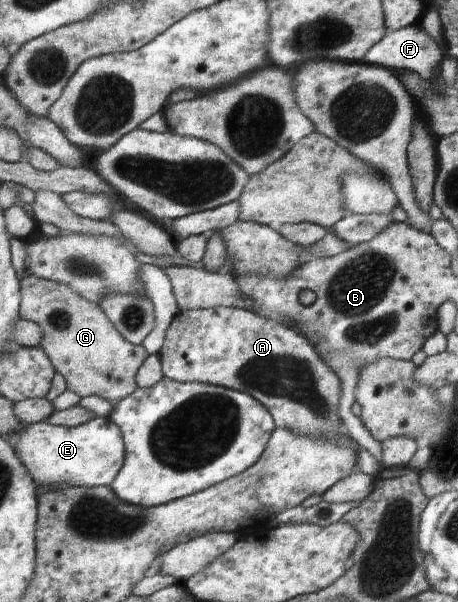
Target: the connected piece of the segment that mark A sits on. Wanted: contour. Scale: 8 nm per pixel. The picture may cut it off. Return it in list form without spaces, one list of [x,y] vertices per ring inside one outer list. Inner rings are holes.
[[[241,308],[179,311],[165,332],[158,354],[163,376],[178,382],[208,383],[249,394],[269,410],[276,429],[286,428],[300,436],[310,436],[333,444],[339,444],[346,434],[338,414],[342,392],[339,376],[301,332],[269,317]]]

